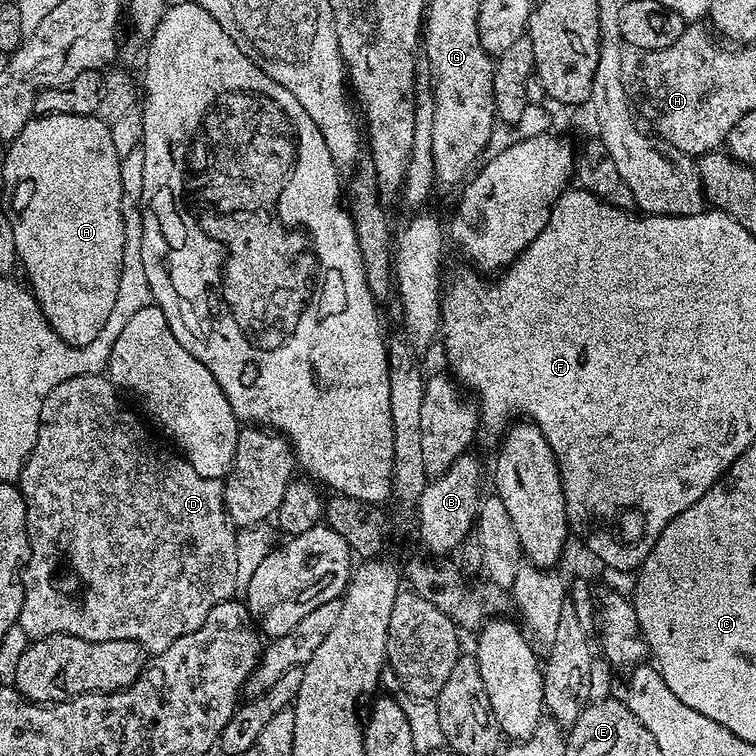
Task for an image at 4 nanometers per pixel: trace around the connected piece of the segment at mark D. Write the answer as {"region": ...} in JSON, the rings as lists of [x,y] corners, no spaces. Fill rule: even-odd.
{"region":[[[81,374],[74,378],[66,378],[64,382],[58,382],[58,386],[54,386],[54,390],[50,390],[50,394],[42,402],[40,407],[40,429],[38,430],[38,438],[36,445],[28,460],[24,464],[24,468],[20,472],[18,487],[22,498],[26,502],[26,530],[28,531],[28,563],[22,569],[22,579],[24,581],[24,597],[22,598],[22,610],[20,611],[20,619],[18,621],[19,631],[24,631],[28,638],[32,640],[41,640],[50,634],[70,634],[78,638],[86,638],[90,642],[106,642],[107,640],[133,640],[144,647],[145,653],[155,654],[166,650],[166,646],[170,646],[174,642],[178,642],[178,638],[182,638],[182,634],[190,634],[194,630],[198,630],[202,626],[202,622],[206,622],[206,614],[210,614],[210,610],[214,610],[214,606],[218,606],[224,600],[231,600],[237,595],[238,591],[238,546],[236,545],[237,529],[234,527],[231,518],[228,517],[228,511],[224,505],[224,485],[220,480],[214,478],[204,478],[202,474],[198,474],[198,470],[194,470],[194,466],[190,466],[190,462],[185,460],[183,455],[177,454],[175,451],[167,452],[162,445],[156,444],[154,437],[148,433],[148,428],[120,401],[121,393],[115,384],[108,379],[107,375],[90,376]]]}

